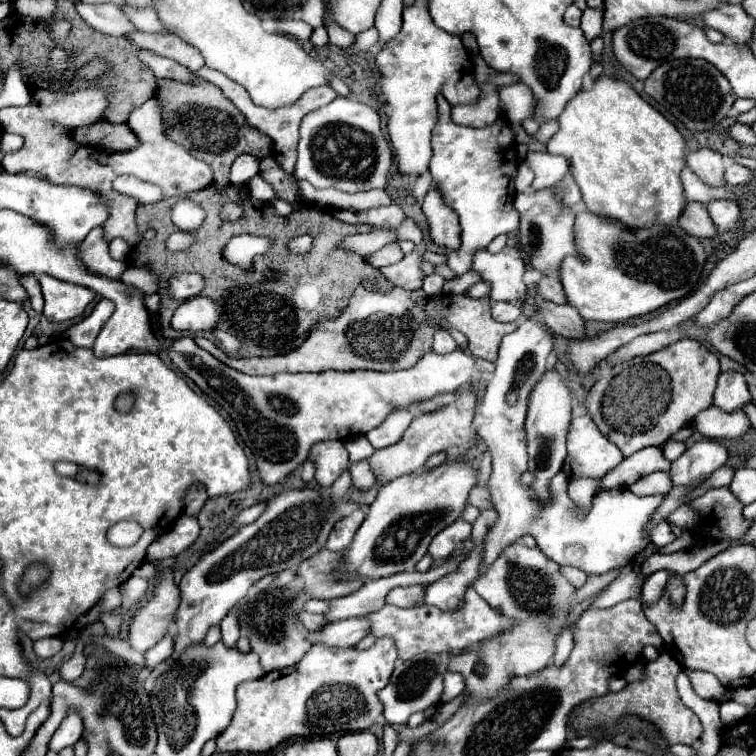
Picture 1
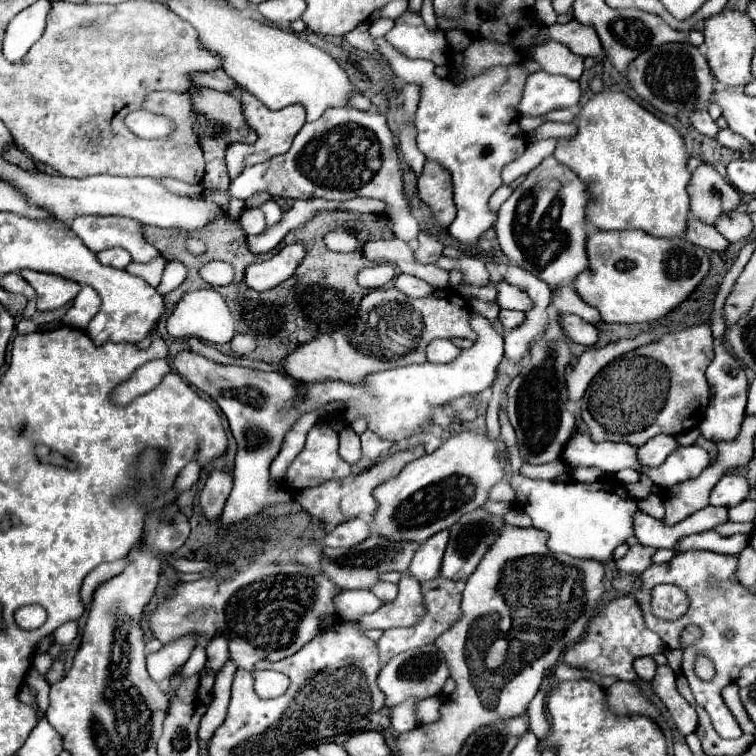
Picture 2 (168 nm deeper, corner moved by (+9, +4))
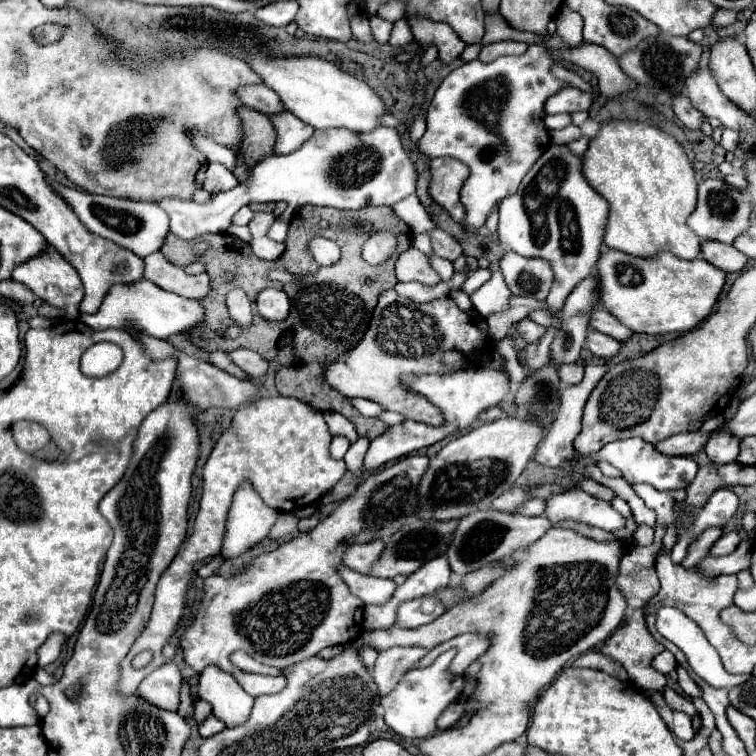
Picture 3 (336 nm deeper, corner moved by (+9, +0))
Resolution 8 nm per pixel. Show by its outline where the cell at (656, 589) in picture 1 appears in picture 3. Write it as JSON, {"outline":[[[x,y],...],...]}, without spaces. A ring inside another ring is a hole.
{"outline":[[[736,531],[724,533],[718,543],[714,543],[714,547],[710,547],[710,557],[724,557],[736,551],[736,547],[740,545],[740,535]]]}

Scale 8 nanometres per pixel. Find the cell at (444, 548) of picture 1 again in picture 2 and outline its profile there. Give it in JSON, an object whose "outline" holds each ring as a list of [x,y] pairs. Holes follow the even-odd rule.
{"outline":[[[440,531],[440,533],[432,535],[428,541],[424,541],[420,545],[420,549],[416,551],[406,573],[420,583],[440,577],[442,555],[444,555],[446,543],[448,543],[448,531]]]}

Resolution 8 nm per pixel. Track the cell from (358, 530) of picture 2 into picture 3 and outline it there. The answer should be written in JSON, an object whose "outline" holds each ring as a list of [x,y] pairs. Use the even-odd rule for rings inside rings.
{"outline":[[[372,539],[370,543],[346,543],[346,551],[344,551],[344,565],[348,565],[350,569],[358,571],[358,573],[366,573],[370,571],[370,565],[380,557],[384,549],[384,541],[382,539]]]}

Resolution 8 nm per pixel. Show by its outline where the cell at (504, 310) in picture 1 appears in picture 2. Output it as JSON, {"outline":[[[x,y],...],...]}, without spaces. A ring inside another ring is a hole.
{"outline":[[[500,311],[500,323],[504,325],[506,331],[512,331],[516,329],[518,325],[522,325],[524,321],[524,313],[522,311]]]}

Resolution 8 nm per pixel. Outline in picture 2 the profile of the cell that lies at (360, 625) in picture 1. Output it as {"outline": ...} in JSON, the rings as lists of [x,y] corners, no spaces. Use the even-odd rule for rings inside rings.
{"outline":[[[404,573],[398,587],[400,587],[400,593],[394,601],[382,605],[372,615],[364,615],[362,619],[358,619],[362,629],[410,627],[424,617],[426,605],[424,605],[424,597],[420,593],[420,583],[416,579],[410,579]]]}

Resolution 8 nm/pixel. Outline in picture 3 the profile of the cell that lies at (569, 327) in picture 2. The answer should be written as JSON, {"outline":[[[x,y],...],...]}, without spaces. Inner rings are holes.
{"outline":[[[588,331],[588,351],[592,355],[598,355],[598,357],[614,357],[620,349],[620,341],[604,335],[604,333],[598,333],[598,331]]]}

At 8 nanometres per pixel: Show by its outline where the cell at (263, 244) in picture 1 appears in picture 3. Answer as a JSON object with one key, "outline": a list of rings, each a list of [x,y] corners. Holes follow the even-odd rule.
{"outline":[[[416,195],[402,199],[400,203],[396,203],[392,207],[392,211],[396,217],[400,217],[412,229],[412,233],[428,233],[430,229],[436,227],[434,221],[430,219],[430,215],[426,213],[426,209],[420,205]]]}

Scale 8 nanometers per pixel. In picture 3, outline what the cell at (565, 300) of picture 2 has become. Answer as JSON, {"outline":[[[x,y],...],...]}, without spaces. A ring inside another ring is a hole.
{"outline":[[[596,307],[590,313],[590,327],[600,333],[606,333],[618,341],[624,341],[632,335],[632,331],[628,327],[624,327],[622,323],[618,323],[618,319],[614,319],[604,307]]]}

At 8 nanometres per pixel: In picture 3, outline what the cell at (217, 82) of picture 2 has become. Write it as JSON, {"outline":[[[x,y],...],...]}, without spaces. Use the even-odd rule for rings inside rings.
{"outline":[[[246,85],[246,87],[238,87],[236,91],[238,99],[242,101],[242,105],[252,107],[260,113],[272,115],[282,111],[282,103],[278,99],[278,95],[274,91],[270,91],[266,85]]]}

